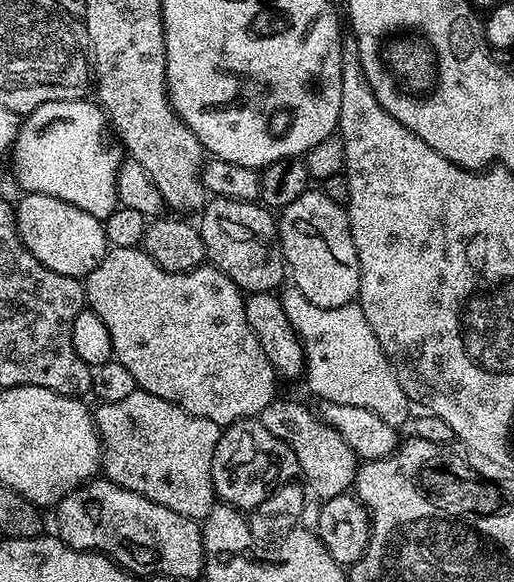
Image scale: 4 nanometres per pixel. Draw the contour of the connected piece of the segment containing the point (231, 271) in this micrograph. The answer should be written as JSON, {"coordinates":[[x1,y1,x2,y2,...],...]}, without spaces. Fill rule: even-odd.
{"coordinates":[[213,196,199,213,199,227,208,263,227,274,242,293,273,292,286,283,285,255,270,209,251,200]]}

